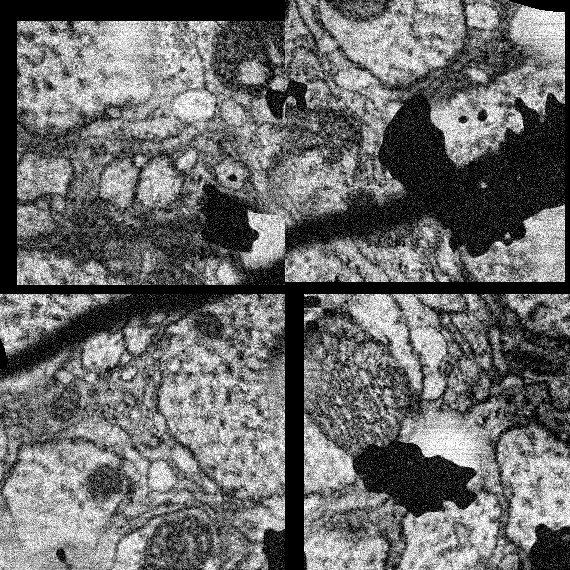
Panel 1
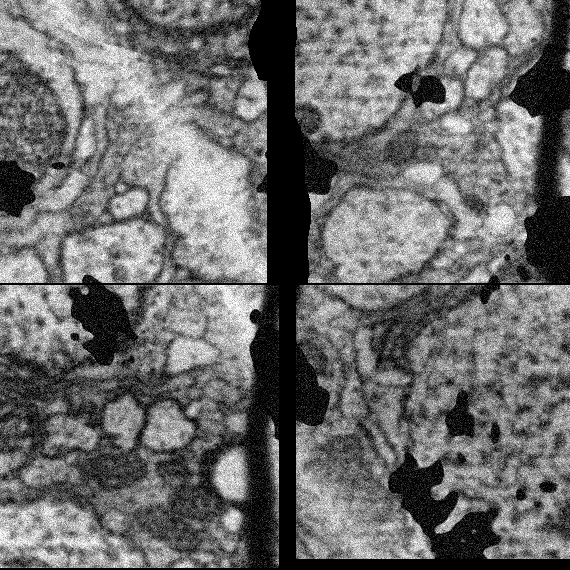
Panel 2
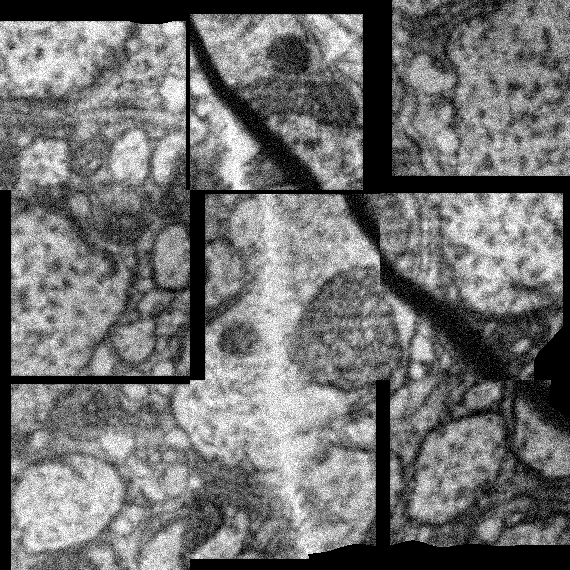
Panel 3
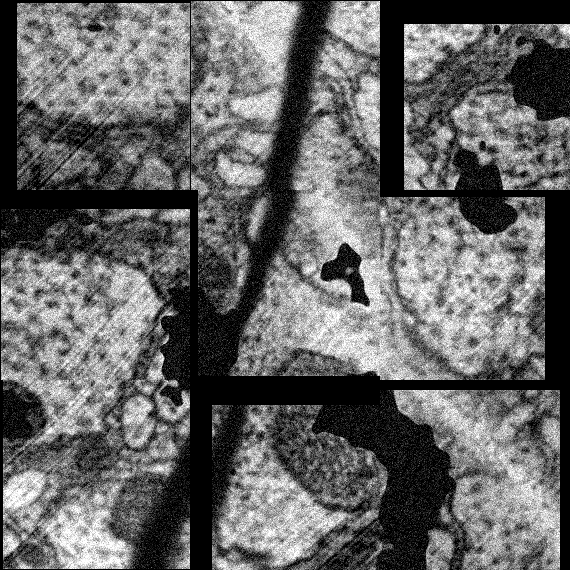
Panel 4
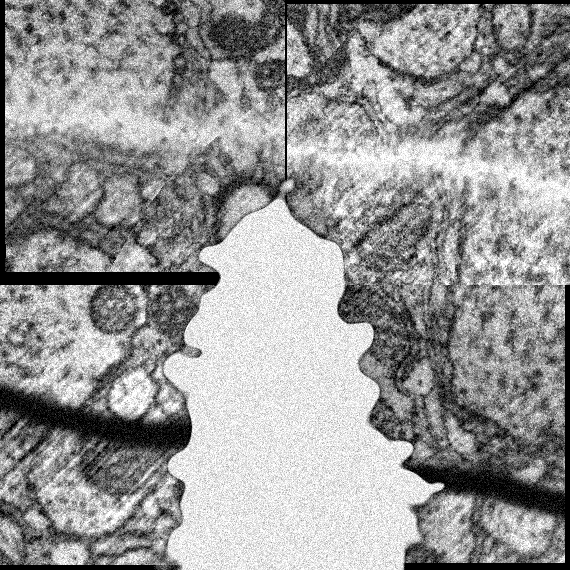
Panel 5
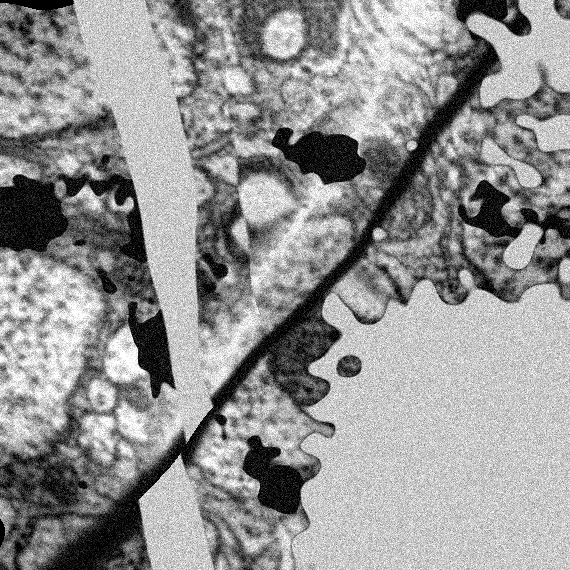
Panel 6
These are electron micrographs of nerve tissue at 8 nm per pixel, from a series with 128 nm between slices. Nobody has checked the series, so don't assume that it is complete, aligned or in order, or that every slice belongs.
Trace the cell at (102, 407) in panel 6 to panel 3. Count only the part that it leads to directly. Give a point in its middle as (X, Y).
(150, 306)

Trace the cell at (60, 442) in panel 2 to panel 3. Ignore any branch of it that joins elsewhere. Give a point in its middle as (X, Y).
(42, 164)

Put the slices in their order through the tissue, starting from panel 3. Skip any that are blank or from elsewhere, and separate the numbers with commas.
3, 2, 1, 6, 4, 5

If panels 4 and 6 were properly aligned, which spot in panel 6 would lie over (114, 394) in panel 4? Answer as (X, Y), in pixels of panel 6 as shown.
(66, 420)

